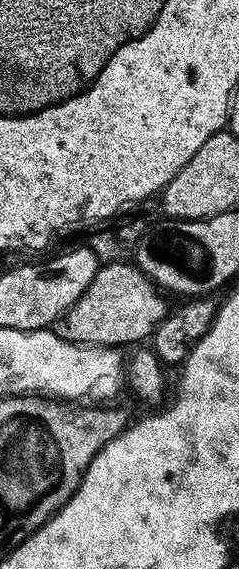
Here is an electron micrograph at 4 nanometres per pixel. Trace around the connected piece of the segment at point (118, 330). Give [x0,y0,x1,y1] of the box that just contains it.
[56,262,168,348]

